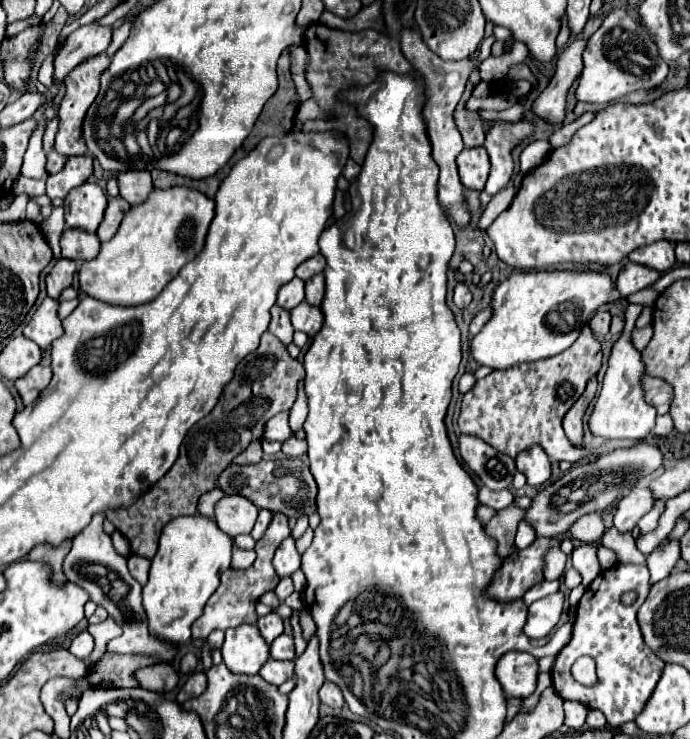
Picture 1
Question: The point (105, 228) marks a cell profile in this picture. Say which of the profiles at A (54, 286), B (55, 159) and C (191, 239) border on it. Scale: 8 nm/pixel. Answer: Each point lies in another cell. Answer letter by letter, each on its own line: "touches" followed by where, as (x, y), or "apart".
A: apart
B: apart
C: touches (119, 226)

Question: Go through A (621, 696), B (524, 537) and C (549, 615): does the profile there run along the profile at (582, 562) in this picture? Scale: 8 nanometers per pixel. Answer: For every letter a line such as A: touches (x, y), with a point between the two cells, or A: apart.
A: touches (594, 579)
B: apart
C: apart

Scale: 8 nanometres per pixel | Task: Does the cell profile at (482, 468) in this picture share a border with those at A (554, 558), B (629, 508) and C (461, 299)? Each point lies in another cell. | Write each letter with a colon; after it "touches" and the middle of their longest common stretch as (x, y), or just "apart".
A: apart
B: apart
C: apart

